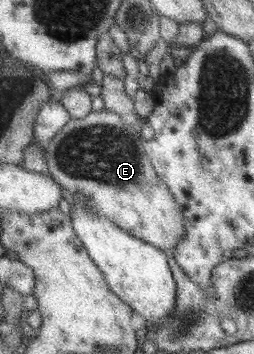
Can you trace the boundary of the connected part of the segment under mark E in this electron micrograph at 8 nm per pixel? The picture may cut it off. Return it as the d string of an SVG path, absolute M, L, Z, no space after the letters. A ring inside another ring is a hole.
M101 110L101 111L92 111L87 117L83 119L71 118L64 126L63 129L60 129L57 132L57 135L51 140L51 143L45 148L46 150L46 159L48 174L65 190L68 197L73 196L76 193L81 193L84 195L87 205L93 209L101 212L105 217L108 217L110 220L113 220L113 223L116 223L120 228L123 228L125 231L128 231L131 235L158 247L161 251L164 251L166 254L170 254L171 251L179 245L179 242L182 240L182 237L185 235L185 216L182 212L182 207L179 203L176 202L176 199L173 197L171 190L163 183L159 176L156 174L156 171L151 164L149 159L149 154L144 150L142 144L143 138L140 134L135 132L134 126L127 125L123 118L120 115L117 115L114 111Z

